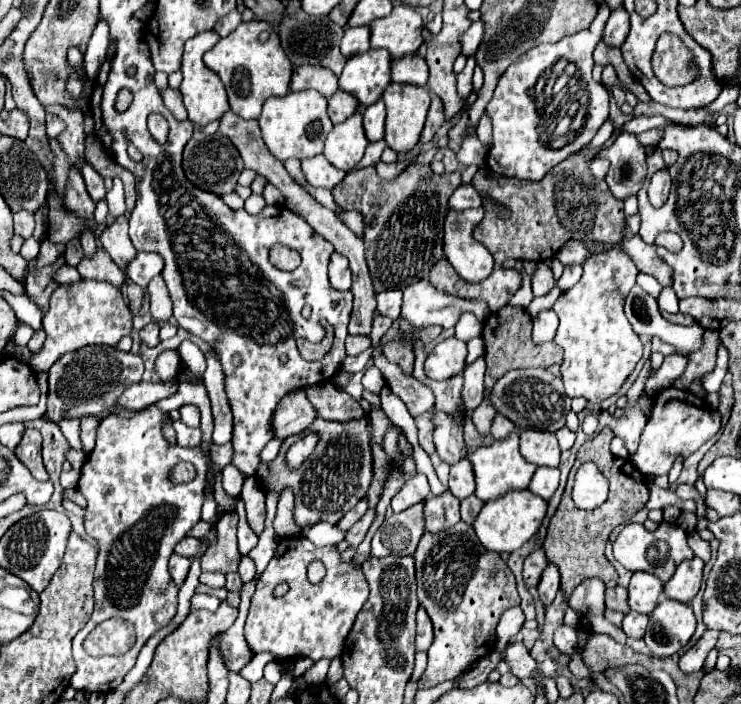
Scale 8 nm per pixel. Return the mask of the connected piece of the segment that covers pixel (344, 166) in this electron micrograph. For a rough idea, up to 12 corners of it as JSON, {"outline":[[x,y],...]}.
{"outline":[[362,114],[336,124],[324,156],[350,172],[362,160],[368,138]]}

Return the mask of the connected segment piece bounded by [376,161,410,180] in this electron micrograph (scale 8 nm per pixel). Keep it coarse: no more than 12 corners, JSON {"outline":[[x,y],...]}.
{"outline":[[410,162],[376,164],[376,172],[382,178],[398,176]]}

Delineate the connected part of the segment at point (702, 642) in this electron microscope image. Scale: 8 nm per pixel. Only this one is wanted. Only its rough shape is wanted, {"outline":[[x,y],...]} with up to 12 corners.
{"outline":[[706,630],[680,656],[684,672],[698,672],[716,646],[720,632]]}

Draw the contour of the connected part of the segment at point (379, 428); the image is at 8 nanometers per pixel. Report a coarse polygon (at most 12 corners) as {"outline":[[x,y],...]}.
{"outline":[[380,408],[370,410],[374,438],[380,444],[384,428],[390,424]]}

